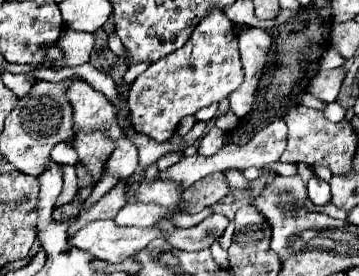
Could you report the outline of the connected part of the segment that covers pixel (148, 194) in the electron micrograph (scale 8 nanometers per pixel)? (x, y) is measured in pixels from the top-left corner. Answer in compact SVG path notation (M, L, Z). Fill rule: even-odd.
M151 164L145 172L145 180L137 186L135 202L157 202L157 204L167 206L173 212L181 212L177 206L183 194L179 184L173 180L155 180L157 174L159 174L157 166Z

